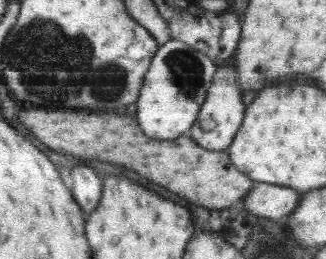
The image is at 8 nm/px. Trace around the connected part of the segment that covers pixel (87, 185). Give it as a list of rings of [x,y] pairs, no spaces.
[[[76,165],[72,167],[70,179],[72,179],[72,195],[76,197],[76,203],[84,211],[94,211],[101,198],[102,185],[100,185],[98,175],[86,165]]]

